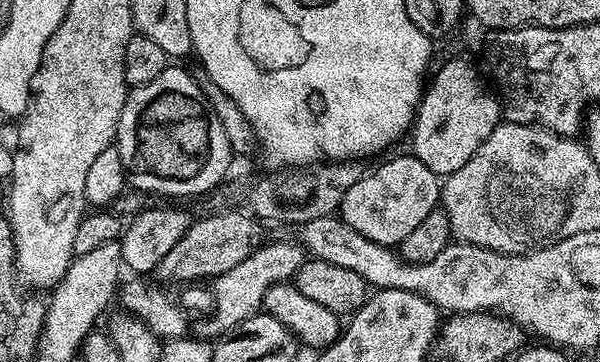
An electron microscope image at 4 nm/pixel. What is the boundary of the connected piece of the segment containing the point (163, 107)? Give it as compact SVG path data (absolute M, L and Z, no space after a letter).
M170 63L163 75L151 79L151 83L132 86L125 98L123 115L119 115L115 148L123 159L128 184L145 195L162 193L165 197L193 197L196 193L208 194L226 180L229 160L235 157L227 131L223 131L223 123L219 123L199 83L188 68L180 69L177 65L180 64Z

